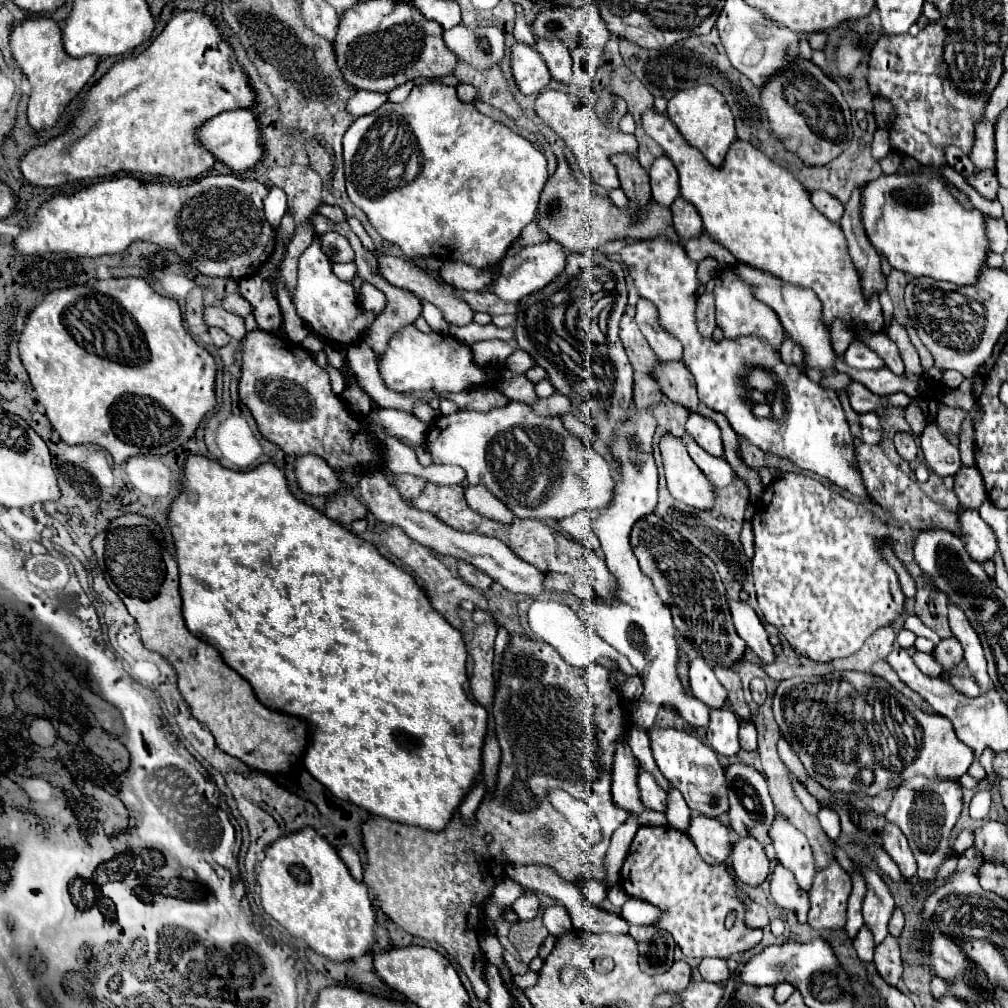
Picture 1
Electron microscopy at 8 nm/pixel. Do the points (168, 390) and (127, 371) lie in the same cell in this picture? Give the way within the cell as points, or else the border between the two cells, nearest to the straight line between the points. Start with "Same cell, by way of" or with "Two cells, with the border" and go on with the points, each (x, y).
Same cell, by way of (149, 381)

